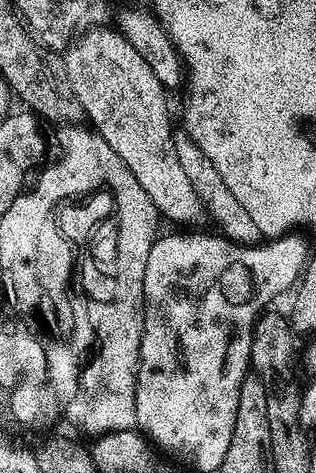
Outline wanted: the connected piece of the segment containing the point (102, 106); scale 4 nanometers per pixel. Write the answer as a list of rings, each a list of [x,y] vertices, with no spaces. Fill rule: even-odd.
[[[104,25],[90,27],[77,42],[70,45],[63,54],[67,78],[71,82],[71,90],[75,90],[75,98],[83,106],[88,123],[95,129],[96,135],[101,136],[115,154],[119,154],[121,161],[135,174],[135,178],[143,190],[155,202],[157,210],[165,213],[169,222],[177,226],[189,226],[197,215],[202,215],[201,199],[195,194],[191,182],[187,182],[187,174],[183,174],[183,166],[179,166],[179,158],[175,158],[173,145],[174,125],[169,125],[169,108],[165,105],[167,89],[155,78],[151,66],[143,60],[143,56],[129,42],[120,31]]]

